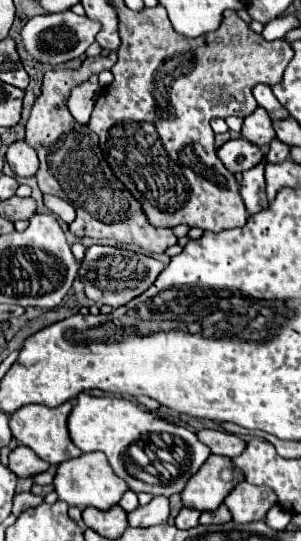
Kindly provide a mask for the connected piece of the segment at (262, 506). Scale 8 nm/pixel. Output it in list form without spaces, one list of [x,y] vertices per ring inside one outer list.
[[[238,483],[226,497],[224,505],[230,509],[236,523],[260,521],[278,503],[270,487],[254,487],[252,483]]]

